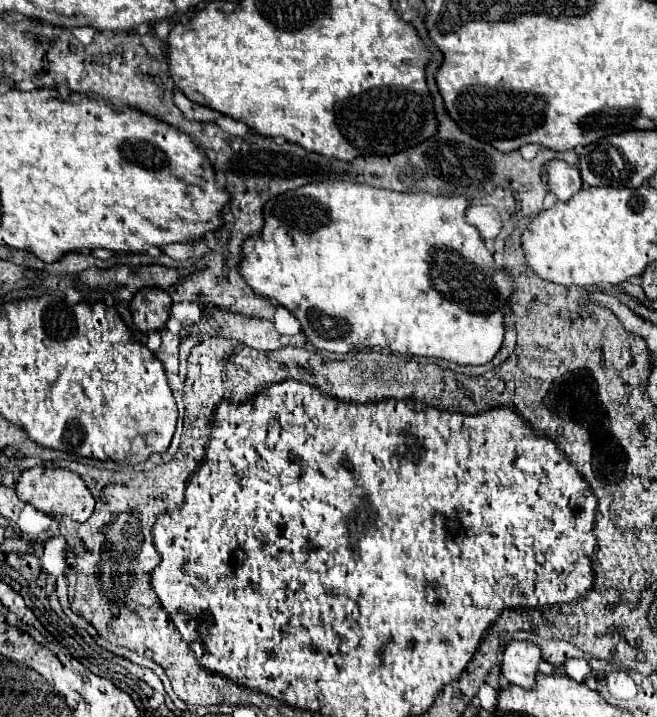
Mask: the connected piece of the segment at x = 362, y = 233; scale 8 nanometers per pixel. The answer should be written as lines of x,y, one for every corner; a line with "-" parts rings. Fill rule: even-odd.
317,181
311,185
303,185
299,189
287,191
279,197
273,197
263,207
265,225
259,233
247,237
243,243
243,259
239,263
239,275
247,281
247,285
263,297
275,299
281,307
289,309
293,317
301,323
301,333
309,339
317,349
325,349
331,353
347,353
351,349
361,347
387,347
391,351
445,359
457,365
485,365
489,363
501,347
503,341
503,307
505,297
511,297
511,275
507,271
499,271
493,263
493,253
487,251
479,231
465,221
465,209
469,207
467,197
435,197
427,193
395,193
387,189
375,189
369,185
349,183
349,181

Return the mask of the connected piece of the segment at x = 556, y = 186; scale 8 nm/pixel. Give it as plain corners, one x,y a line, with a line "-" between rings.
553,159
545,165
545,183
561,203
567,203
583,185
579,169
561,159

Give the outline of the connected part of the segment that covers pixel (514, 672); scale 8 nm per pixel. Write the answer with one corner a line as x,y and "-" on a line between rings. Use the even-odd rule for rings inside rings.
509,641
503,653
501,673
523,689
535,687
539,665
543,661
541,649
529,641

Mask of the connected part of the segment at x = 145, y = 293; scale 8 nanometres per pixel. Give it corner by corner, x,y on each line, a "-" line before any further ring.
155,287
141,289
139,293
135,293
135,297
131,299
131,305
129,305
135,327
141,333
163,329
163,325
169,317
171,303
173,301
171,301
169,293
163,289
155,289

